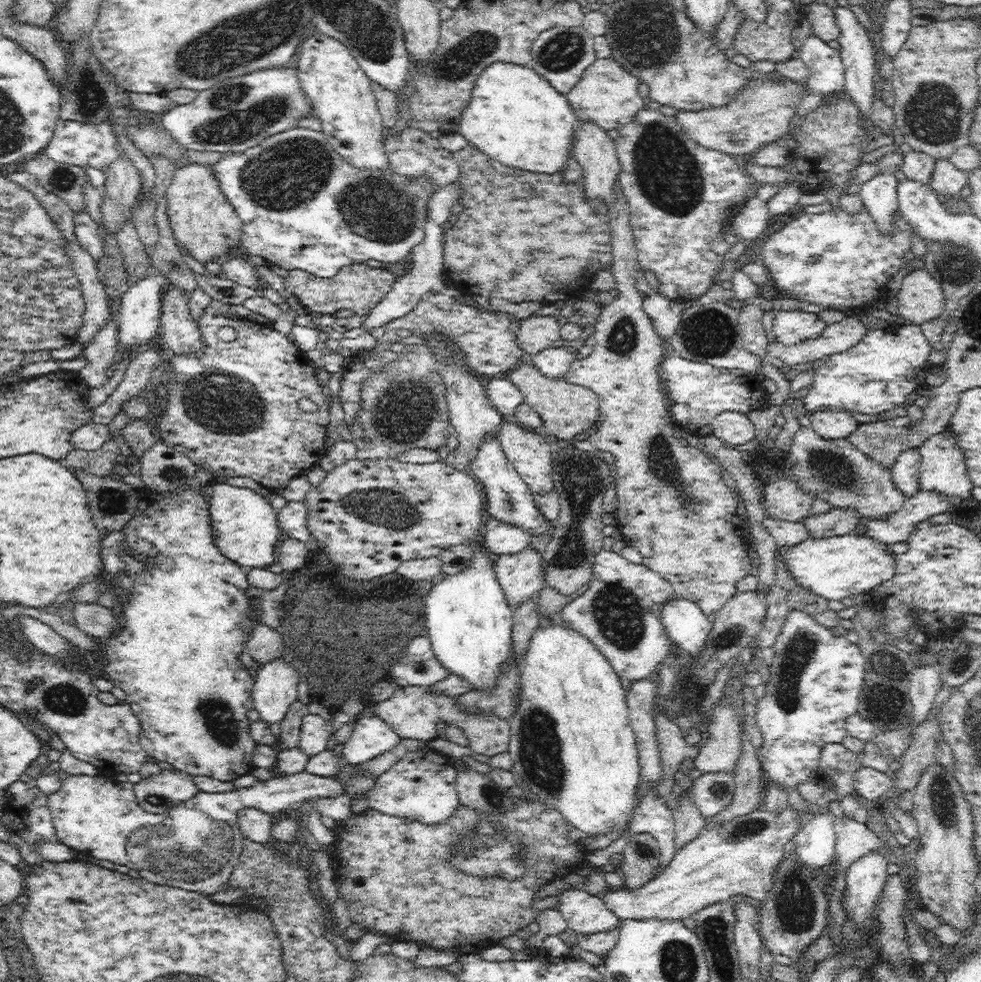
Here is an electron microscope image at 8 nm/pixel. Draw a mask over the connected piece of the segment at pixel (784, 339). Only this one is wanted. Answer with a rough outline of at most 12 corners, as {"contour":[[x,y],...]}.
{"contour":[[776,311],[772,335],[786,346],[829,326],[818,313]]}

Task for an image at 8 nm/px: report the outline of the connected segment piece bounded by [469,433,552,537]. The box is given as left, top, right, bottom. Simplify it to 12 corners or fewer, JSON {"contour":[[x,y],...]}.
{"contour":[[498,434],[479,444],[469,472],[484,485],[486,518],[534,537],[551,532]]}

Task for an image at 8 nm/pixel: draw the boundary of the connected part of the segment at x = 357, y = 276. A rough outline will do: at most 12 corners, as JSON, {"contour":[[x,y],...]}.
{"contour":[[364,262],[332,278],[290,270],[284,288],[309,314],[366,317],[396,278]]}

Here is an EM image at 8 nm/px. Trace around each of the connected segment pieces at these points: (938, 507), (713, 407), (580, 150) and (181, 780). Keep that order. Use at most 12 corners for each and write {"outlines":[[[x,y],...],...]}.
{"outlines":[[[919,490],[886,520],[861,518],[866,537],[908,543],[917,525],[947,512],[950,496]],[[677,354],[660,362],[674,421],[697,436],[720,412],[766,407],[756,374]],[[584,122],[573,140],[588,199],[609,210],[621,166],[606,129]],[[161,770],[133,785],[135,800],[160,814],[199,791],[192,775]]]}

